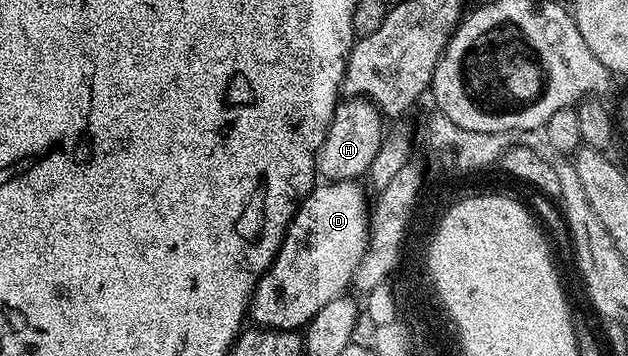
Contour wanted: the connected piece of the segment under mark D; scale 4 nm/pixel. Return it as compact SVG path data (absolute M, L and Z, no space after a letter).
M359 180L320 183L301 201L272 266L260 276L260 282L252 293L250 317L256 320L253 322L257 326L265 329L303 330L314 319L314 315L326 307L326 303L341 296L347 290L344 288L353 284L356 268L367 252L369 243L370 201L364 198L364 189L360 184Z

